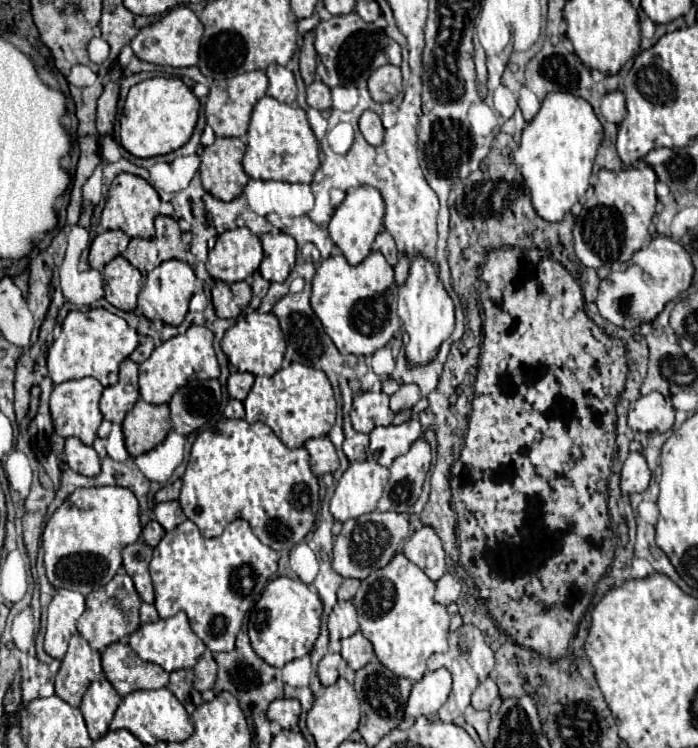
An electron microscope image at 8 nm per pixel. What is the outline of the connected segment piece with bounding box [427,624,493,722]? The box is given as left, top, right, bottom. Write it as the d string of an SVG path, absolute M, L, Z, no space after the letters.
M463 624L459 630L449 632L449 650L443 654L433 654L427 660L427 666L431 670L445 666L451 676L453 676L453 688L449 694L449 700L443 704L443 708L439 710L439 718L443 722L453 722L457 716L461 716L465 712L465 708L469 706L471 694L473 690L479 686L481 680L485 680L489 676L489 672L493 670L493 650L489 648L489 644L483 638L483 632L473 626L473 624Z

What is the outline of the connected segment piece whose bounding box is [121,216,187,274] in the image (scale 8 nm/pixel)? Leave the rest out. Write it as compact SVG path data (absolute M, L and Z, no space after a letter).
M157 216L155 230L157 230L157 234L153 240L133 238L129 242L127 250L121 254L141 274L147 274L163 260L169 260L169 258L183 260L185 252L187 252L187 248L181 242L181 228L179 228L177 220L173 220L171 216Z

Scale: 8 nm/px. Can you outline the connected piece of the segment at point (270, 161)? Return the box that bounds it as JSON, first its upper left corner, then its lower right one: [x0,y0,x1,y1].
[243,96,319,184]

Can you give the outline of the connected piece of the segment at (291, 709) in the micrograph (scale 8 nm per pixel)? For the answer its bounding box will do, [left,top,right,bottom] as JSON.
[267,698,301,730]

